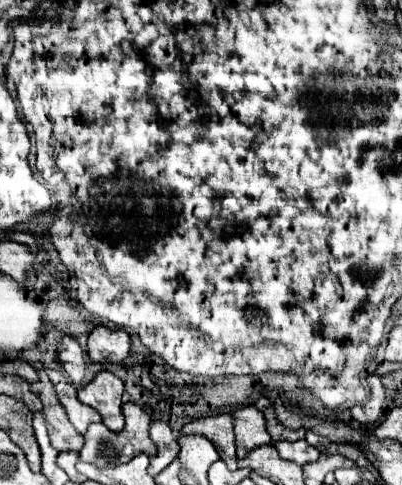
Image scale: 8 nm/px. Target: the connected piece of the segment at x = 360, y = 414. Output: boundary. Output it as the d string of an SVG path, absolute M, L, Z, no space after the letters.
M369 375L367 381L369 381L369 389L371 389L369 401L351 407L353 419L357 419L359 423L375 423L379 419L379 413L381 413L383 403L385 403L385 389L381 385L381 377Z

